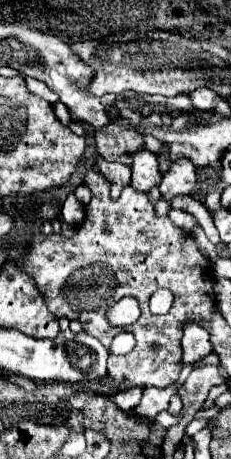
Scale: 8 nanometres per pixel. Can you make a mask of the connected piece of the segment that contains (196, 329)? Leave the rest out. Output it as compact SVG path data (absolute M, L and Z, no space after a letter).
M185 321L181 345L183 345L183 365L197 363L213 351L207 329L203 329L203 325L195 321Z

